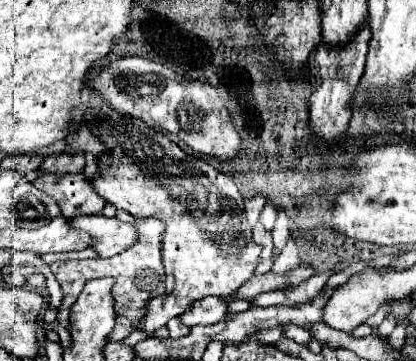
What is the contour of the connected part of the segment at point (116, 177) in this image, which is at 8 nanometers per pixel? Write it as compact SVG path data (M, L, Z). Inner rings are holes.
M117 115L107 117L107 121L97 121L97 137L107 145L107 149L99 155L97 171L91 177L93 189L117 209L125 209L135 217L157 217L165 223L161 255L167 275L167 287L161 297L147 301L145 315L137 323L139 331L153 335L159 327L165 327L169 319L189 309L189 303L205 295L227 297L235 293L241 283L253 277L253 271L259 263L261 247L251 237L251 227L247 225L243 209L245 199L231 177L217 177L217 171L213 171L213 165L209 165L211 161L191 155L179 157L179 149L163 147L163 143L151 141L151 137L147 135L147 123L137 117Z

